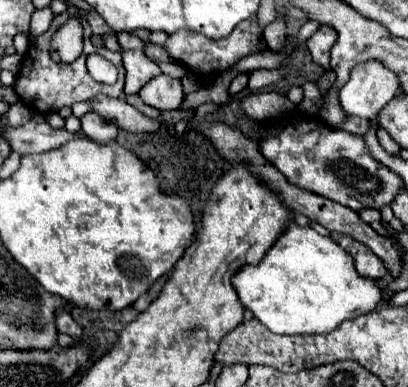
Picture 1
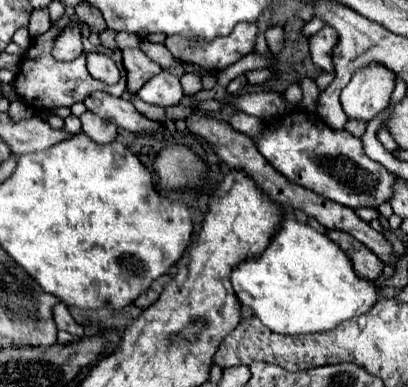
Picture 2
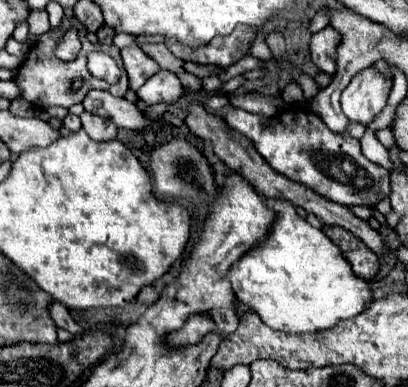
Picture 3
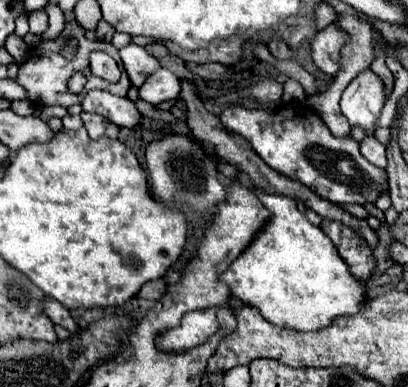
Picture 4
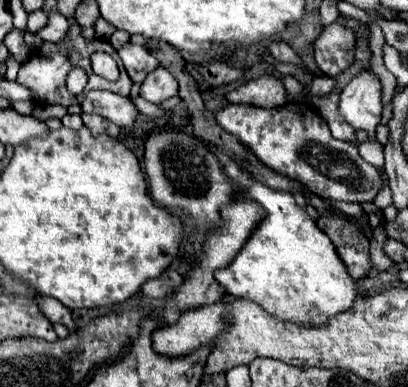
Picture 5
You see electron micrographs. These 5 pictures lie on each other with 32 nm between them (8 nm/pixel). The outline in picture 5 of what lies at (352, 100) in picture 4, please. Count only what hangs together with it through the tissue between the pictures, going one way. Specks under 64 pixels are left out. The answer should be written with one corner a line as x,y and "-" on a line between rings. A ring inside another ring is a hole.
360,72
340,92
338,112
354,130
366,130
374,136
374,130
382,118
380,96
380,80

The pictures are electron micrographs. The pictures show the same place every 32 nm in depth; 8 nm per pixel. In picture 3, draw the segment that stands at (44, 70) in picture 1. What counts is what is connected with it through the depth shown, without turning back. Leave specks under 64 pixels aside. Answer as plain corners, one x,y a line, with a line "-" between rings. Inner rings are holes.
66,16
62,28
60,28
58,32
54,32
54,34
42,34
42,36
38,38
38,44
28,52
26,60
20,64
18,74
16,74
16,84
22,88
24,100
28,100
28,102
32,102
32,104
38,104
38,106
64,106
64,108
70,108
72,104
82,102
84,96
88,94
88,90
94,90
94,88
98,88
98,90
110,90
114,96
124,96
126,90
128,90
128,76
126,76
124,70
122,70
120,82
114,84
114,86
108,84
108,82
104,82
104,80
100,80
100,78
94,78
94,76
88,72
88,68
86,68
86,56
88,56
88,52
92,52
92,50
110,52
110,56
112,56
112,58
116,60
116,64
122,68
120,52
118,52
116,46
106,46
106,44
100,44
100,42
98,42
98,44
88,42
88,38
86,38
86,28
84,28
74,16
72,16
72,18
-
70,28
78,30
78,36
80,36
80,42
82,42
82,50
78,52
76,60
64,62
64,60
60,60
60,58
54,54
54,50
56,50
58,42
60,42
62,34
66,34
-
76,76
82,76
82,78
84,78
84,86
82,86
78,92
72,90
72,80
74,80

